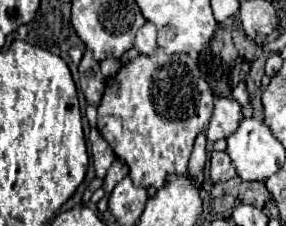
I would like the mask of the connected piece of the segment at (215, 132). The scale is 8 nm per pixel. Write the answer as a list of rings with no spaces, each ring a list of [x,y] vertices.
[[[233,97],[217,99],[213,119],[205,131],[207,141],[215,143],[217,139],[227,139],[227,135],[237,131],[239,121],[241,121],[241,105]]]

